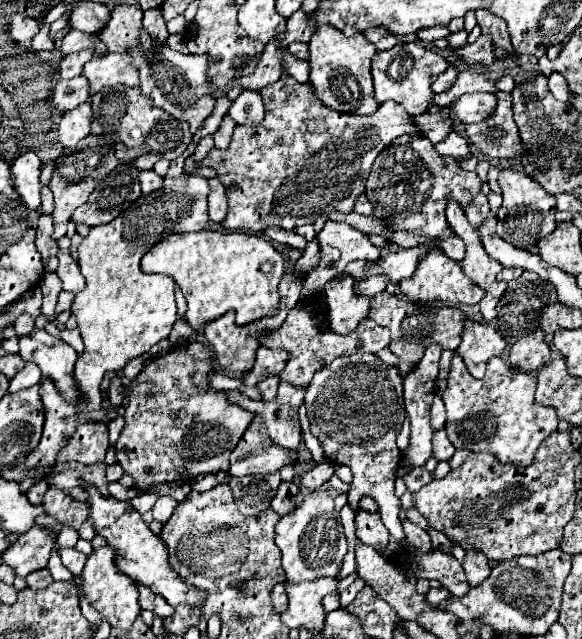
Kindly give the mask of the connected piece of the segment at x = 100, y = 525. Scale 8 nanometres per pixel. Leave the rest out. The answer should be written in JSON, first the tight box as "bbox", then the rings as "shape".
{"bbox":[87,488,205,606],"shape":[[[87,488],[87,504],[89,504],[89,520],[93,520],[97,536],[103,536],[107,540],[107,546],[115,548],[115,568],[121,574],[127,574],[137,584],[143,584],[151,588],[155,594],[161,594],[171,606],[177,606],[179,602],[189,606],[201,606],[205,600],[205,592],[197,590],[195,586],[183,584],[183,580],[169,568],[167,562],[167,548],[161,542],[159,536],[155,536],[149,526],[141,520],[141,514],[125,500],[115,500],[113,496],[101,496],[97,490]]]}

